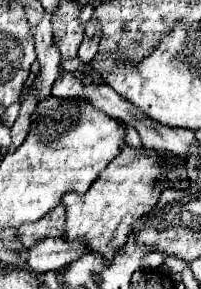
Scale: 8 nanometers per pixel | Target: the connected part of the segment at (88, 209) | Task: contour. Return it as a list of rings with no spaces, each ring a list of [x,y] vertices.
[[[124,144],[120,158],[114,158],[108,164],[108,170],[104,170],[104,174],[96,178],[86,194],[64,194],[62,206],[66,208],[66,228],[62,238],[68,242],[80,240],[88,248],[88,252],[96,252],[110,262],[116,256],[116,250],[124,246],[128,234],[132,232],[132,226],[156,204],[162,188],[154,182],[166,180],[166,176],[168,166],[158,152],[134,152]]]

